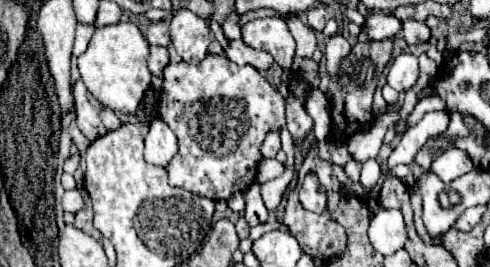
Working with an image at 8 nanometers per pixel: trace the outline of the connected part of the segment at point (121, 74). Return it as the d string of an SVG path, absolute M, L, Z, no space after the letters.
M117 22L95 30L87 50L77 58L81 80L87 90L107 108L115 112L133 114L143 100L145 90L151 84L151 72L147 68L149 44L141 30L133 22Z

